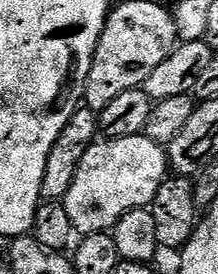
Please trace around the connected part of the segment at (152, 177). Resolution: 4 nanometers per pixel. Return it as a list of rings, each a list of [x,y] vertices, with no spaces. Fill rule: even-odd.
[[[144,134],[94,142],[91,148],[87,148],[87,156],[83,156],[83,160],[79,163],[79,172],[75,172],[75,181],[71,183],[71,188],[63,199],[67,216],[71,216],[74,231],[81,236],[104,234],[112,231],[117,221],[127,212],[152,207],[155,192],[159,192],[170,170],[166,147],[155,144],[155,140],[146,138]]]

